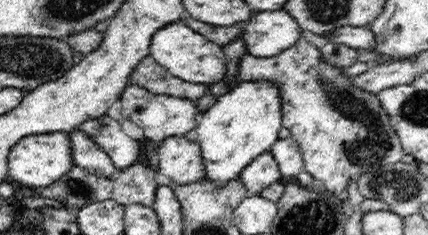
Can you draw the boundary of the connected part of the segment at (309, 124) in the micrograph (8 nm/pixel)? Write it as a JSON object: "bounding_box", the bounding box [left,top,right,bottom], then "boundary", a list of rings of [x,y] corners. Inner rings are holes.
{"bounding_box":[238,37,405,211],"boundary":[[[301,37],[289,49],[273,57],[257,57],[247,52],[238,63],[238,78],[241,81],[263,81],[266,79],[279,85],[282,105],[282,127],[290,132],[302,151],[304,167],[313,177],[323,181],[322,190],[335,195],[347,211],[351,206],[347,198],[350,177],[357,177],[379,166],[393,164],[405,155],[401,140],[393,130],[388,115],[380,104],[376,93],[353,87],[352,78],[341,74],[341,67],[333,67],[321,55],[320,49],[311,41]]]}

